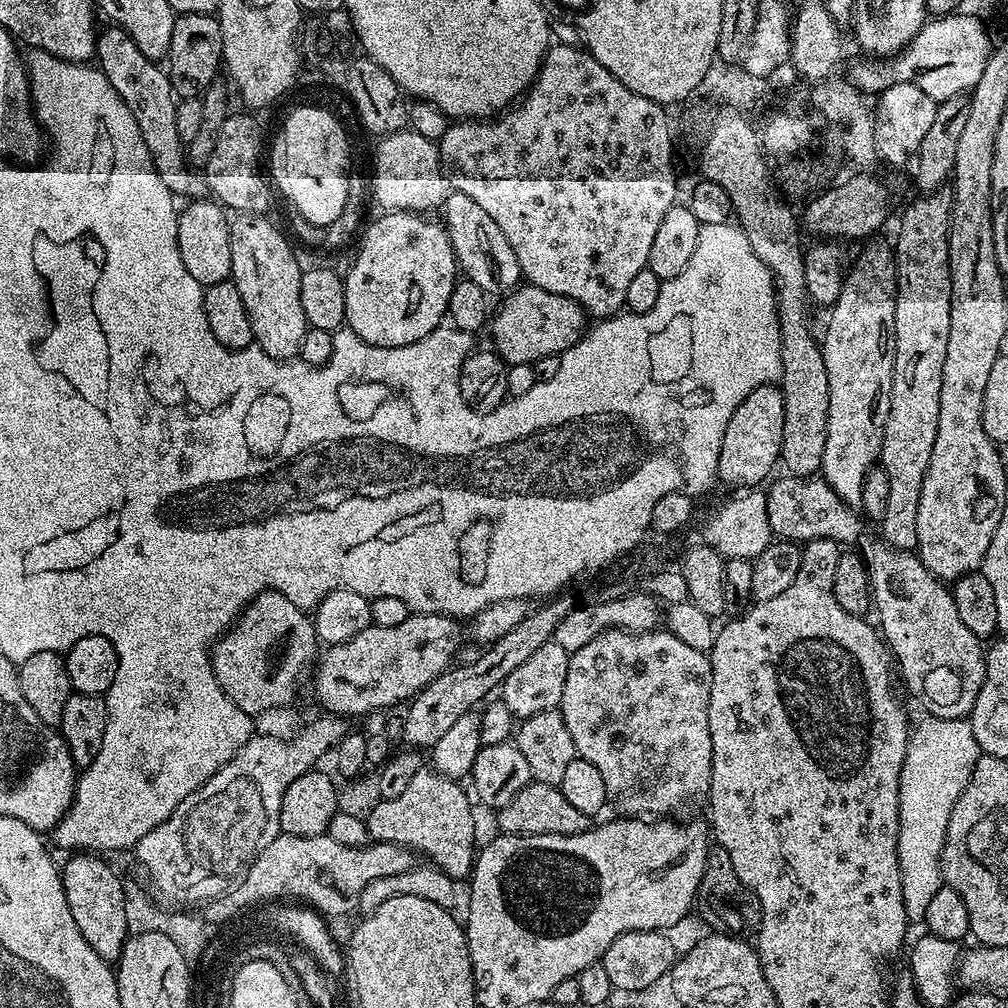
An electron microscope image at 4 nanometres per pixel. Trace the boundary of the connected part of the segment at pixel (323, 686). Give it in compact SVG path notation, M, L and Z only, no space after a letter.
M421 612L408 615L402 626L373 626L346 642L327 645L319 653L311 677L317 702L325 713L349 718L411 701L436 676L453 666L460 648L460 628L456 624L453 617Z

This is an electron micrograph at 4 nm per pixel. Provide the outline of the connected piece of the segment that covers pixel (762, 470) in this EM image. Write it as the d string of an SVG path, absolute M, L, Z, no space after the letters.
M763 384L754 389L730 414L726 422L726 434L722 434L722 446L718 454L719 483L729 484L732 490L752 490L764 479L773 475L772 467L777 467L782 446L782 426L786 418L784 393L776 384Z

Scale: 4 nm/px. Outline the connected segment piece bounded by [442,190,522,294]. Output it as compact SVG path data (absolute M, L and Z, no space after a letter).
M455 190L449 191L444 199L442 223L448 229L459 271L470 282L482 286L482 290L489 294L507 294L521 283L518 258L514 258L514 250L510 250L506 234L498 230L498 222L494 222L494 218L490 218L490 214L486 214L486 210L474 202L474 198Z

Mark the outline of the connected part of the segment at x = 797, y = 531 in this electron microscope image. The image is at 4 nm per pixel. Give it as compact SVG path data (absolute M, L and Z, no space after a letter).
M784 474L781 477L781 480L773 479L772 489L767 489L766 492L768 497L766 514L770 518L773 537L791 542L807 542L826 538L841 546L856 546L860 535L864 532L865 524L857 509L846 506L838 498L838 494L834 494L834 490L830 490L828 483L819 475L790 476Z

